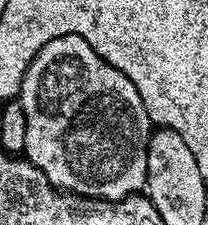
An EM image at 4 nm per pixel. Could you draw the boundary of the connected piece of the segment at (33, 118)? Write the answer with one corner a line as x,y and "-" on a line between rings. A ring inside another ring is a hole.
64,34
60,38
52,38
52,42
48,42
48,46
41,48
30,61
30,65
26,67
20,89
20,101
24,110
24,118
27,119
27,134
24,139
26,143
25,159
33,162
55,188
79,198
90,197
111,202
123,200
126,196
141,193
145,189
146,171
148,170
148,142
152,131
148,110
144,110
144,102
140,98
136,86
132,86
132,82
127,76
120,74
120,70
116,70
108,61
102,60
100,54
96,54
96,50
92,50
92,46
88,46
88,42
84,42
84,38
80,38
76,34

